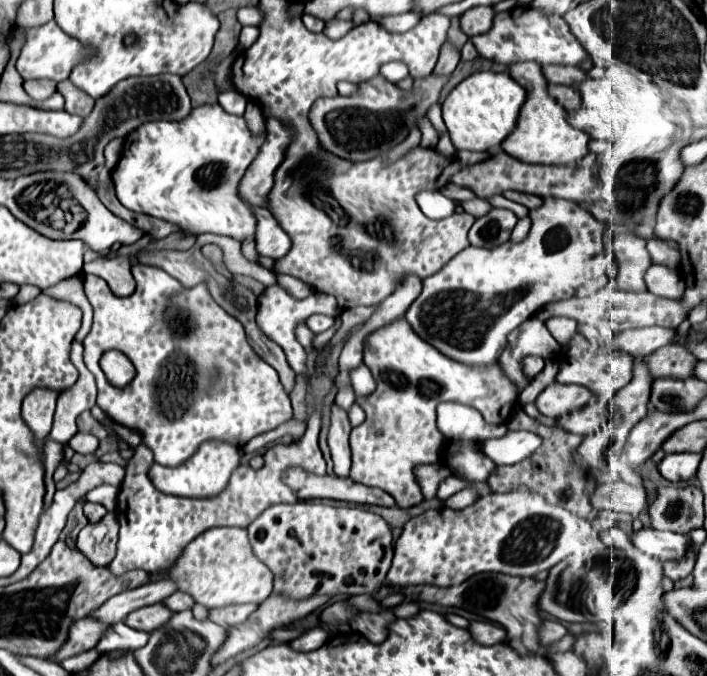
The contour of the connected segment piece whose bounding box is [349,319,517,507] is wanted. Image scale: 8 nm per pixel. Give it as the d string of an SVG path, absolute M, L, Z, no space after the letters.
M397 319L391 321L385 327L379 327L373 331L363 349L363 363L369 367L377 387L371 395L357 397L355 403L361 405L365 411L365 421L353 431L351 431L351 479L369 487L379 487L387 491L397 507L413 507L423 501L421 489L415 481L413 467L419 463L437 463L439 461L439 451L443 449L443 433L435 425L437 413L436 408L441 401L455 401L463 405L471 405L477 409L487 423L505 423L511 415L511 409L515 407L517 401L517 389L513 389L513 381L501 373L501 365L487 365L487 367L471 367L457 363L443 353L439 353L433 345L425 343L406 321L406 319Z

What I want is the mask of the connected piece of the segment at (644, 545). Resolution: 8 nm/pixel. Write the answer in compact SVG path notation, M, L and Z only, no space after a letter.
M649 527L633 531L629 539L639 551L653 555L661 561L681 559L687 553L687 547L691 543L687 535L679 535L671 531L655 531Z

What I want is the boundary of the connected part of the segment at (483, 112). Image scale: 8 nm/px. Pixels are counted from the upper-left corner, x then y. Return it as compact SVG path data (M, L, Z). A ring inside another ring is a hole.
M479 71L463 79L441 103L443 121L447 125L449 137L457 151L487 151L497 147L515 127L519 109L525 101L525 89L509 77L509 73Z

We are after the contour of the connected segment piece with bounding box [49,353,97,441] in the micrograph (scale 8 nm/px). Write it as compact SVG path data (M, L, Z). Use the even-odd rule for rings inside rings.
M71 353L71 361L79 371L79 379L69 391L59 393L59 397L57 397L53 429L49 433L49 437L53 441L69 441L69 437L73 437L73 433L77 433L75 419L83 411L91 409L95 405L95 397L97 397L95 377L85 367L83 353Z

